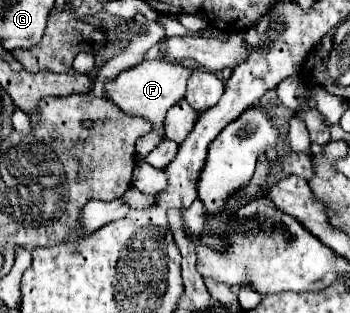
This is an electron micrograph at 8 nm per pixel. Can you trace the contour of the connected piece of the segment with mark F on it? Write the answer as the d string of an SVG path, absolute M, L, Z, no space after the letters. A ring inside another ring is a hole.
M151 60L151 62L141 62L137 66L123 70L113 82L109 82L105 86L107 98L113 100L115 104L119 104L119 108L123 108L123 112L129 112L131 116L141 116L141 118L153 120L153 132L139 138L136 142L138 161L143 160L165 138L165 114L179 100L183 100L191 72L193 72L193 68L183 66L183 64L165 62L165 60Z

